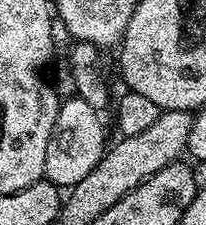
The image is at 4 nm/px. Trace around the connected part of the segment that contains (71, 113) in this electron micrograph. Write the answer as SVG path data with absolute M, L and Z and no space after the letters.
M76 96L66 97L62 101L59 112L55 116L55 126L51 128L51 140L47 140L47 158L45 160L45 178L58 188L71 188L99 164L99 160L105 154L107 141L105 142L105 126L101 123L102 115L87 100Z

